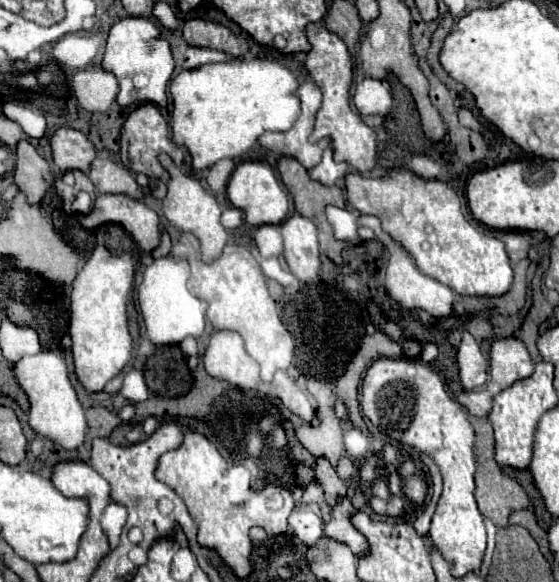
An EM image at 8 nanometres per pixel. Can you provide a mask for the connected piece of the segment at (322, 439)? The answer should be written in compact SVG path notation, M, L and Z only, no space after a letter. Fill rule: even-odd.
M326 382L310 388L314 388L316 400L318 400L318 412L316 412L318 422L300 426L296 430L296 438L316 458L326 456L330 464L336 464L344 452L344 444L342 444L342 426L334 414L332 388Z

